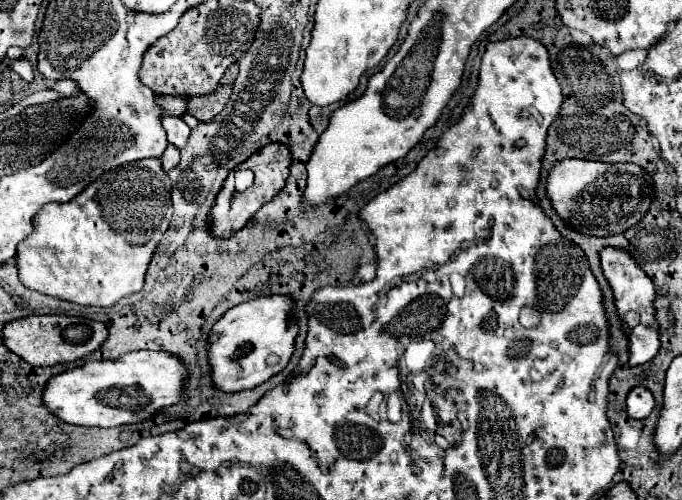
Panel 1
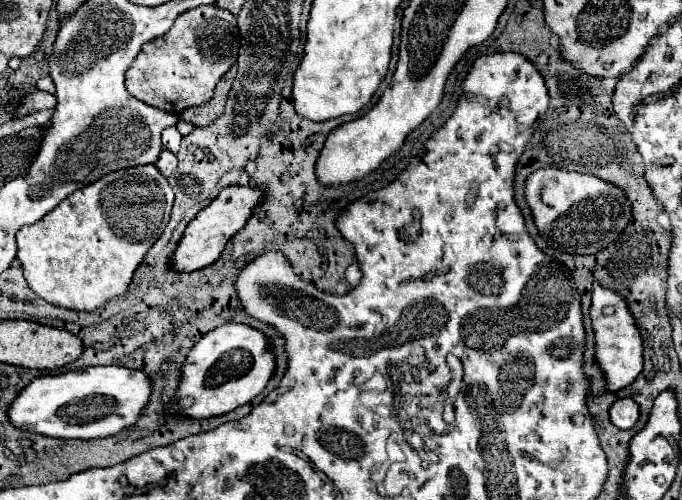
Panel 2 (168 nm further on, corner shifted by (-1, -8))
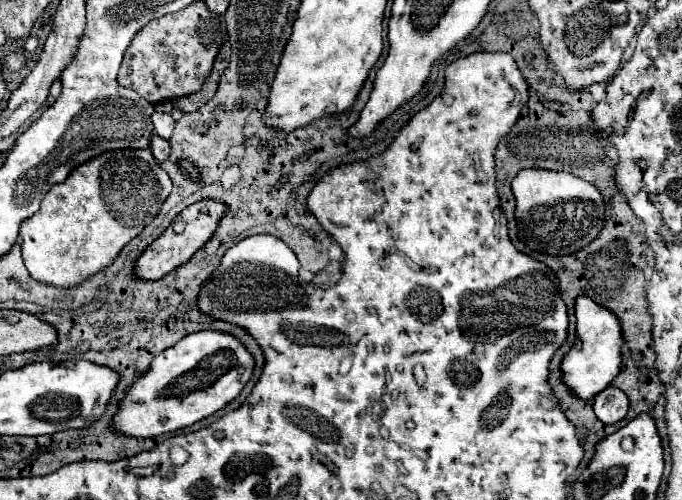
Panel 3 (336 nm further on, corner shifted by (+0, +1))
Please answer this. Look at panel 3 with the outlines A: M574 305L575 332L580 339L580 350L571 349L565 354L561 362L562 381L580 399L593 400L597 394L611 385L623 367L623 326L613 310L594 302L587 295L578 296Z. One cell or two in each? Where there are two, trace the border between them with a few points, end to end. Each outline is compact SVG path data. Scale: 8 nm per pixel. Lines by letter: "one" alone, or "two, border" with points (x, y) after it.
A: one

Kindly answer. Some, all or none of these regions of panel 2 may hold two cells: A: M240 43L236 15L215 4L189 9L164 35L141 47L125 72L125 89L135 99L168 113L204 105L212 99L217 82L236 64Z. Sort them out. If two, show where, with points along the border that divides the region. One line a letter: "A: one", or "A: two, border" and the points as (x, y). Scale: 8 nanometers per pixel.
A: one

